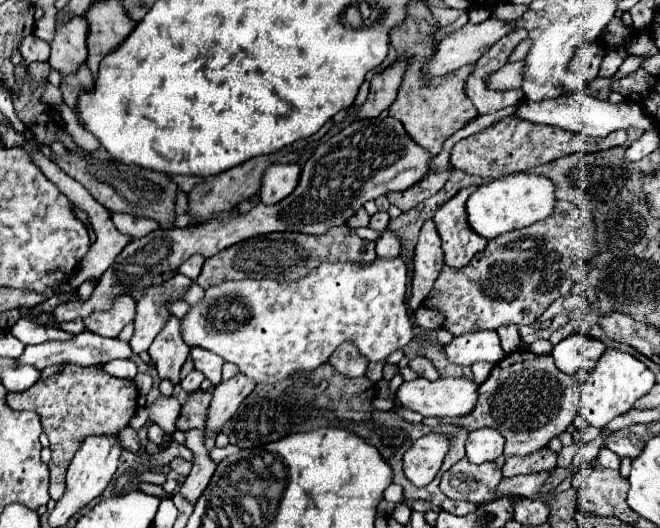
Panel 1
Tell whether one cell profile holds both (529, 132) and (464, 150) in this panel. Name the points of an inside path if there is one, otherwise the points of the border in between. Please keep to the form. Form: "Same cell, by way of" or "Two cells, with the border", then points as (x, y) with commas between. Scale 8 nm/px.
Same cell, by way of (485, 150), (464, 145)

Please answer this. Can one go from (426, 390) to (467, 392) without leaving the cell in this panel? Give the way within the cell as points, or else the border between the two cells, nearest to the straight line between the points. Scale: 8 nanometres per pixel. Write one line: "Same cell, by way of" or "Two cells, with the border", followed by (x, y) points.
Same cell, by way of (445, 398)

